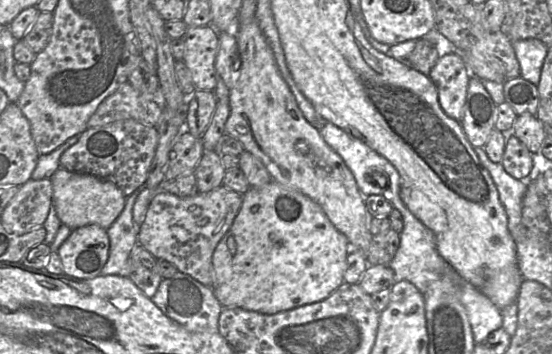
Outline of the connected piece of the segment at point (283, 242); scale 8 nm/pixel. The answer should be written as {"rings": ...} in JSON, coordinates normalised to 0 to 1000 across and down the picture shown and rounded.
{"rings":[[[493,508],[473,528],[453,528],[417,647],[384,723],[382,816],[406,870],[495,890],[596,839],[623,799],[627,732],[634,706],[629,669],[600,630],[585,590],[538,537]]]}

